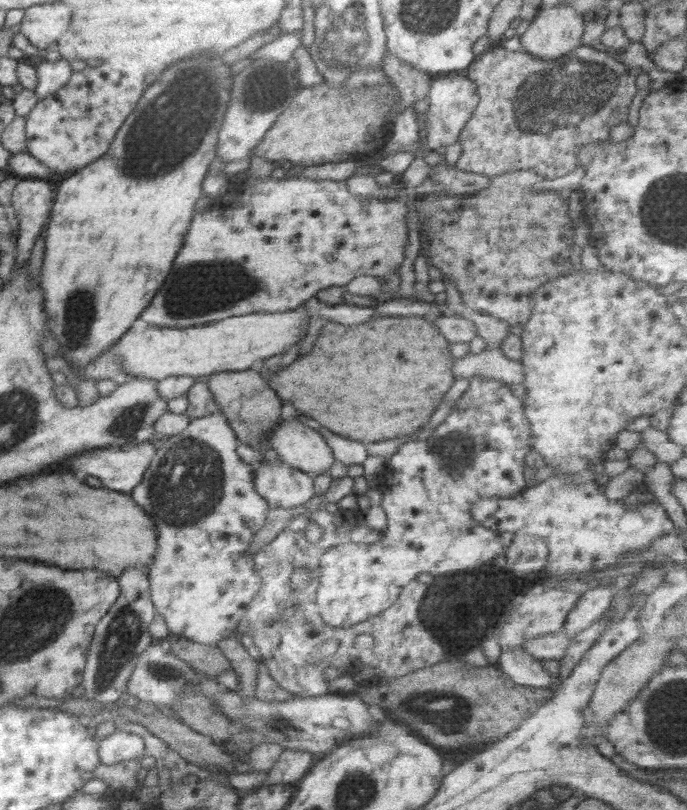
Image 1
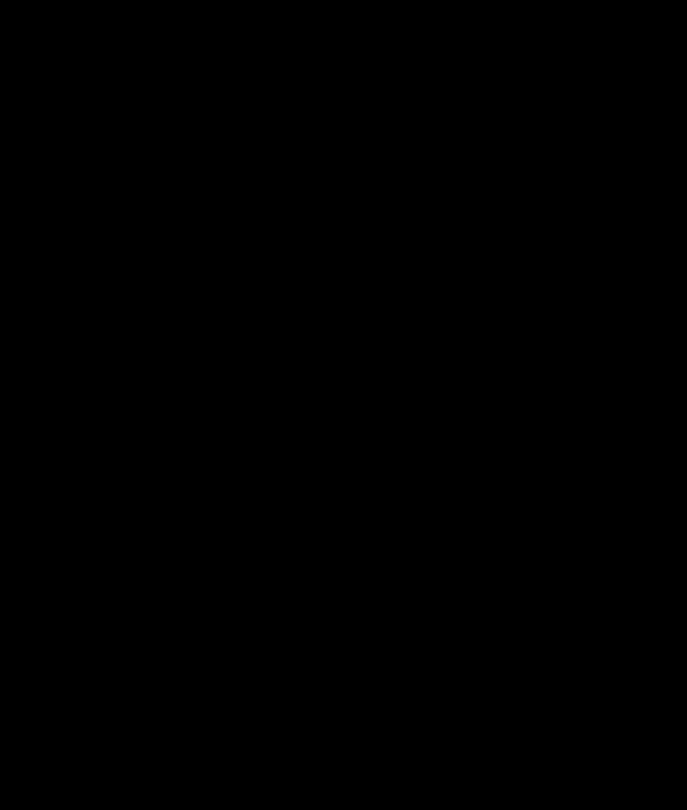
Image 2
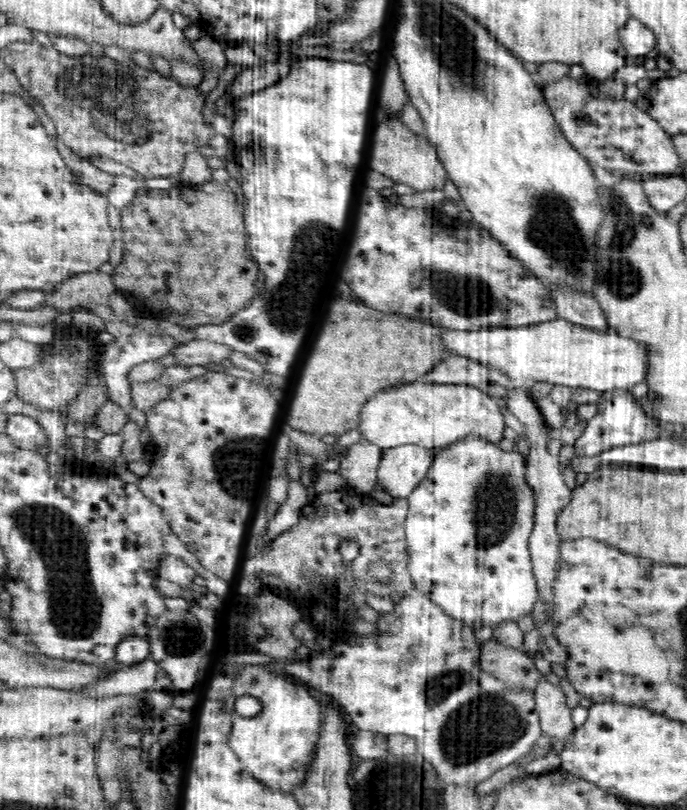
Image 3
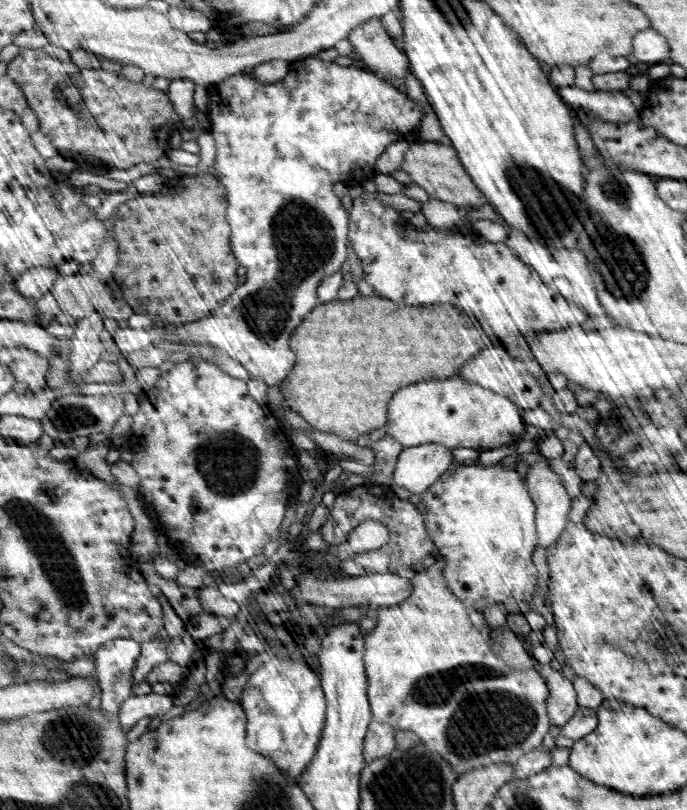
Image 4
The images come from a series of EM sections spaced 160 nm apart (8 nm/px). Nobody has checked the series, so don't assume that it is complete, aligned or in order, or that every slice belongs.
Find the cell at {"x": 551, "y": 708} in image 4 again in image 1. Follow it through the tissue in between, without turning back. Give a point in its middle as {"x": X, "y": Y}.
{"x": 119, "y": 747}

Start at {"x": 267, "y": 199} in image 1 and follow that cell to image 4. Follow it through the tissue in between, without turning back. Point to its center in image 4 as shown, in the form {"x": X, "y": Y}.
{"x": 432, "y": 266}

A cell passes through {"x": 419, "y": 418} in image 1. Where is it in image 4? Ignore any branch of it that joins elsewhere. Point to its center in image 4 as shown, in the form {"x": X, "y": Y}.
{"x": 353, "y": 356}

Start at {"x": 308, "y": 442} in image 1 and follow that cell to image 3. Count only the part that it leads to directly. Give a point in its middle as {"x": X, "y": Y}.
{"x": 427, "y": 415}

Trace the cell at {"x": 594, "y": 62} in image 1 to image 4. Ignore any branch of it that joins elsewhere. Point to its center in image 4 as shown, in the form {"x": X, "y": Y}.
{"x": 98, "y": 118}

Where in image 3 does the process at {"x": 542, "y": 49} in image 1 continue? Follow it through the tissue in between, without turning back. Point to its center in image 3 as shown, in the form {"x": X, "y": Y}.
{"x": 130, "y": 5}

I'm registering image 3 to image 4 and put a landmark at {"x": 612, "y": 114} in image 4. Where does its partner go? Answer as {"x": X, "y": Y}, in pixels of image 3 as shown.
{"x": 601, "y": 111}

